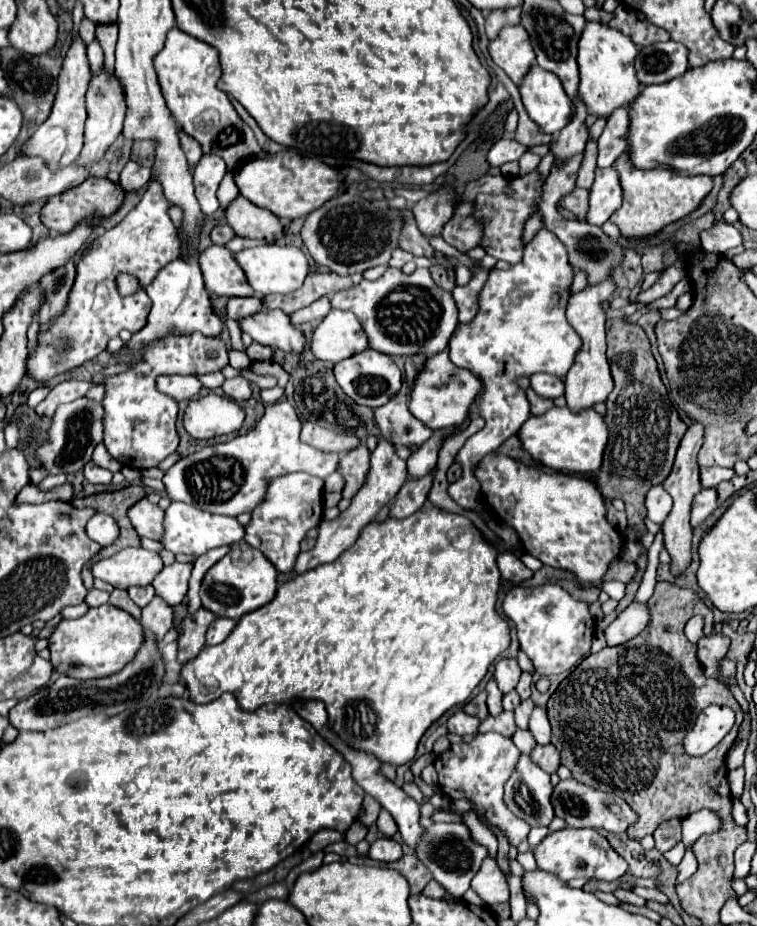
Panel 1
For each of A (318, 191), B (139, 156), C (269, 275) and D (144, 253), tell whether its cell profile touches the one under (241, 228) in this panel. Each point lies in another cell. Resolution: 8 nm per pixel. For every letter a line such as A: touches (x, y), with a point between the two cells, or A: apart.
A: touches (261, 207)
B: apart
C: touches (272, 242)
D: apart

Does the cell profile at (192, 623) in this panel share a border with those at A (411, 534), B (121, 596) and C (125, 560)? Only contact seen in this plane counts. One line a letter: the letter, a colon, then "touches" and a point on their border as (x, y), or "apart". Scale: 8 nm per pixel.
A: touches (195, 656)
B: apart
C: apart

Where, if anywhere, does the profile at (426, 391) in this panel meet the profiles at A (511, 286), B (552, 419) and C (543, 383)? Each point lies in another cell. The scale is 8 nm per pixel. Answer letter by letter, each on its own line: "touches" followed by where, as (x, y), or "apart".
A: touches (458, 366)
B: apart
C: apart

